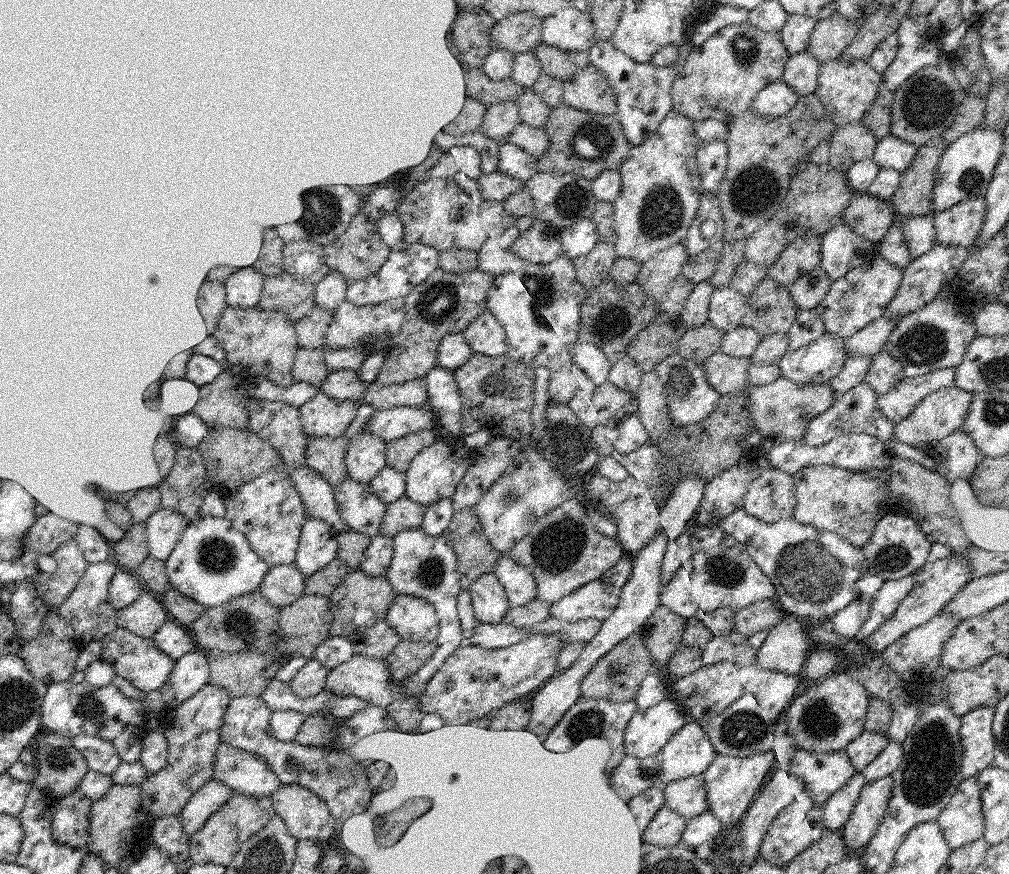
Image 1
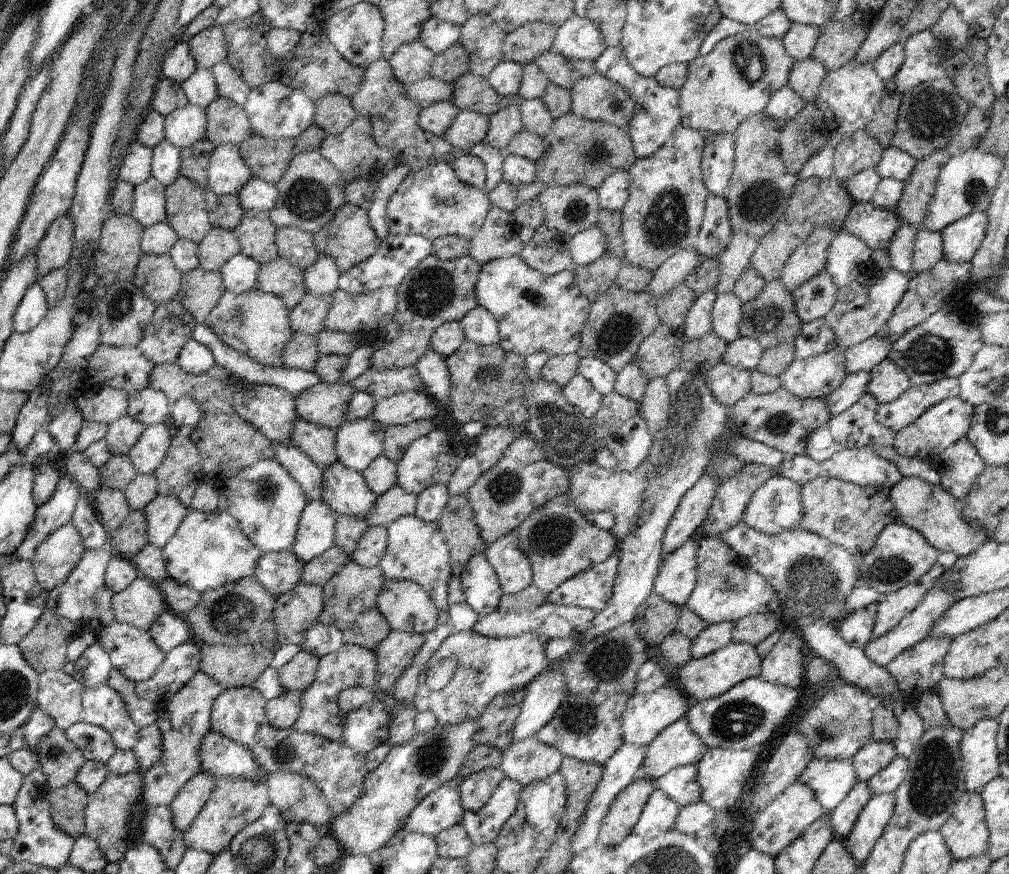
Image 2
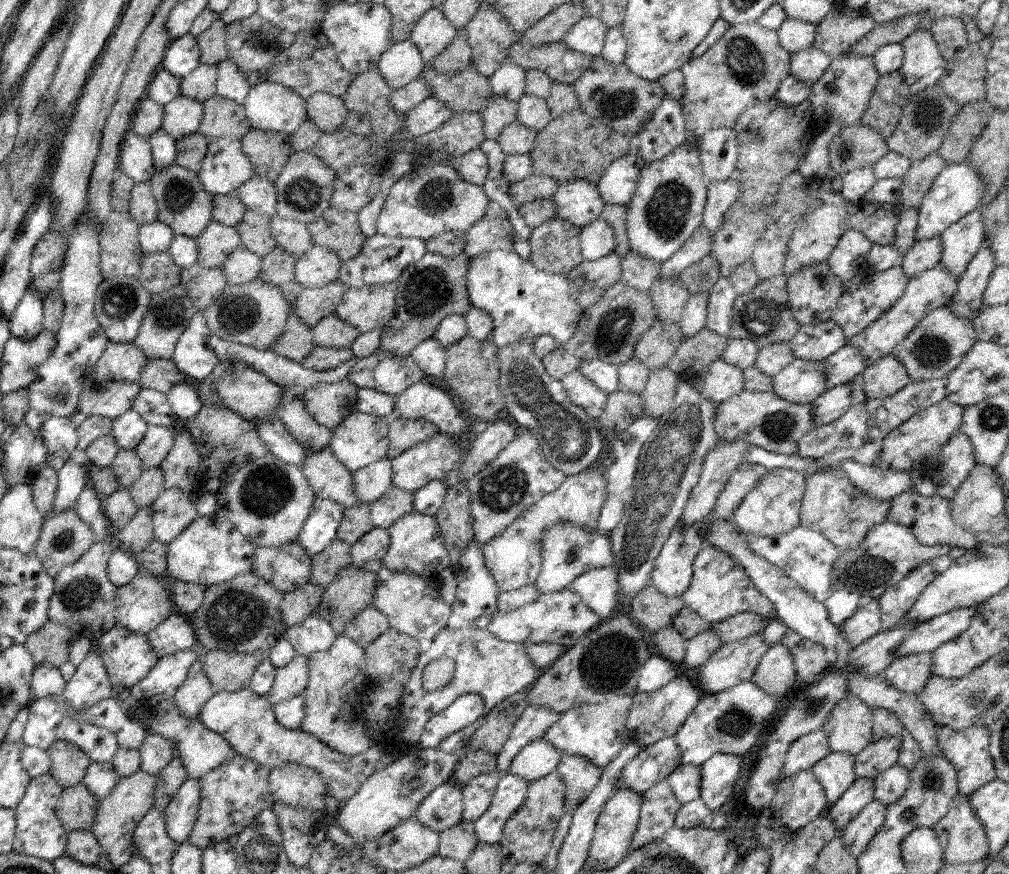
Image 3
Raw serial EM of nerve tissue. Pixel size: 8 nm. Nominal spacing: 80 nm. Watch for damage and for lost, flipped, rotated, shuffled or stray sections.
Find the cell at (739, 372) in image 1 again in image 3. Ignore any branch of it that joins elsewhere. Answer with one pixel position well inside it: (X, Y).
(719, 382)

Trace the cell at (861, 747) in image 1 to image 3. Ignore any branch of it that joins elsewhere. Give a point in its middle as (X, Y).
(879, 755)

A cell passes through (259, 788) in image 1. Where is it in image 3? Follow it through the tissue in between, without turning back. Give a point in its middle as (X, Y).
(201, 750)

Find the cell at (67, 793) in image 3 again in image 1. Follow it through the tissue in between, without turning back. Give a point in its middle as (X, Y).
(71, 825)

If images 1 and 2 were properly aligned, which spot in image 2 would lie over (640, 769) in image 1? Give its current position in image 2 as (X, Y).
(634, 758)

